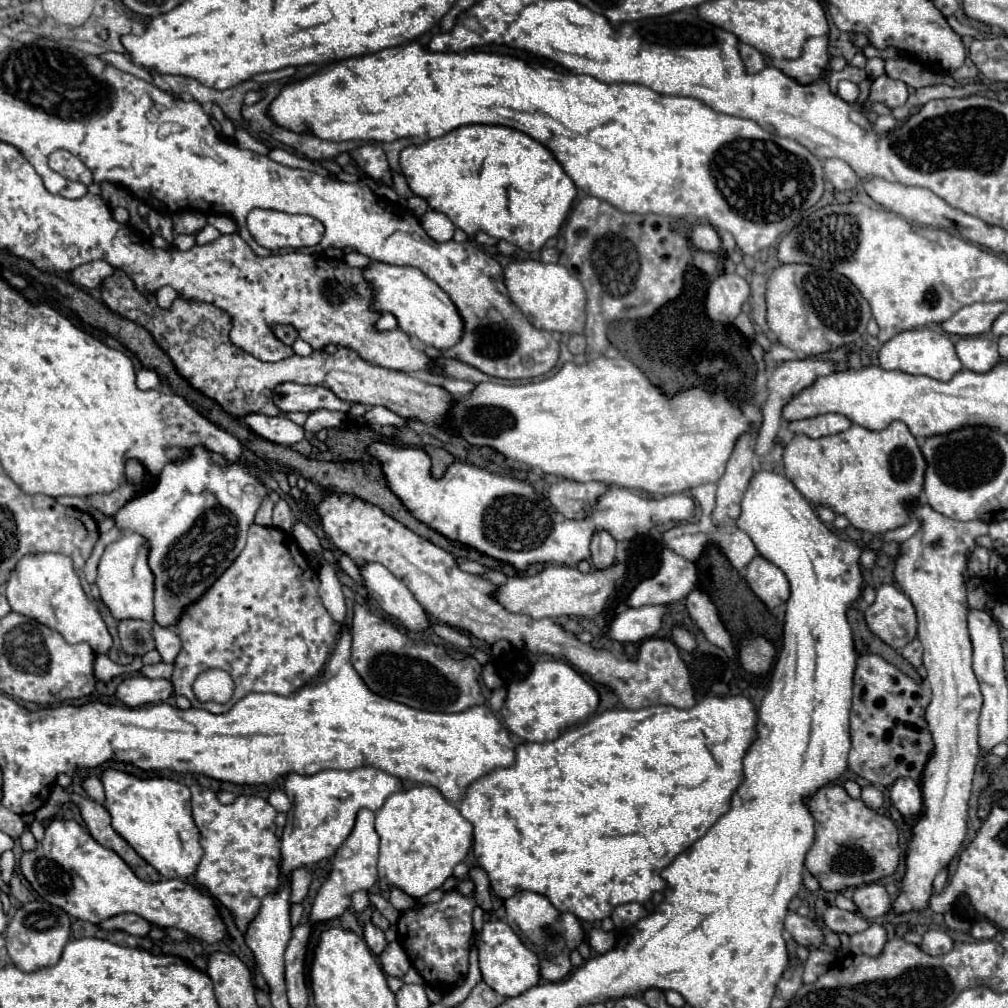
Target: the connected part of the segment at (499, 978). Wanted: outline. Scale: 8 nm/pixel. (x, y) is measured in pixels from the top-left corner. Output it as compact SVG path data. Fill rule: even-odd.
M505 920L485 922L483 932L479 936L479 968L483 974L483 982L487 982L493 990L497 990L505 998L519 996L541 982L541 968L537 954L531 952L521 942L521 938L509 928Z

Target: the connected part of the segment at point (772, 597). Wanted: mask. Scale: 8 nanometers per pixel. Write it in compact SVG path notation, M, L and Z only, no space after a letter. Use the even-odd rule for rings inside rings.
M755 556L747 566L747 582L767 608L777 608L789 598L789 582L785 574L761 556Z

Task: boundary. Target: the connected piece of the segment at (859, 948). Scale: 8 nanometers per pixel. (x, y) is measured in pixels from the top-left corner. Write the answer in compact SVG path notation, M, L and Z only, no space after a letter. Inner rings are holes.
M873 922L873 924L869 924L867 930L851 936L851 952L877 956L877 954L881 954L885 942L887 942L887 930L881 924Z

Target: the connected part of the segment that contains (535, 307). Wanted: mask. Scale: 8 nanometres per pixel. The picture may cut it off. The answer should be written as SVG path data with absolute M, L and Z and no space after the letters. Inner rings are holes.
M539 260L509 262L503 270L505 286L511 300L521 308L533 326L547 332L581 334L585 324L585 290L573 274L561 264L545 264Z

